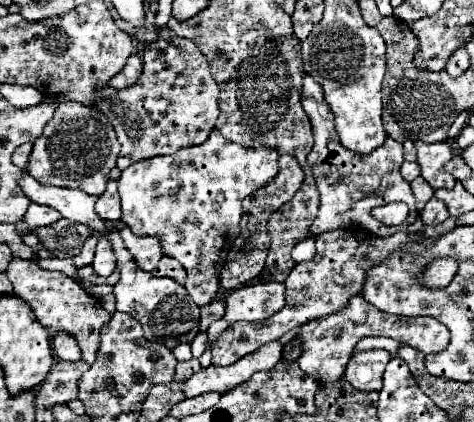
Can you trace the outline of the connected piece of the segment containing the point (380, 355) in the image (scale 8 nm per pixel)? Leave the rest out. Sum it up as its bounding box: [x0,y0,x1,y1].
[344,349,392,391]

